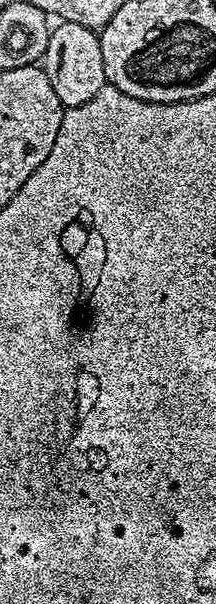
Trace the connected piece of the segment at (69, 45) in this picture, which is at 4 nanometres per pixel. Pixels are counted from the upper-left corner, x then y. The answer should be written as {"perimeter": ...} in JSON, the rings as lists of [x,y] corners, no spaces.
{"perimeter":[[[61,21],[57,25],[51,27],[46,52],[42,59],[46,80],[50,80],[58,100],[64,107],[86,104],[86,100],[98,96],[98,92],[108,80],[106,68],[102,64],[99,33],[78,23]]]}

